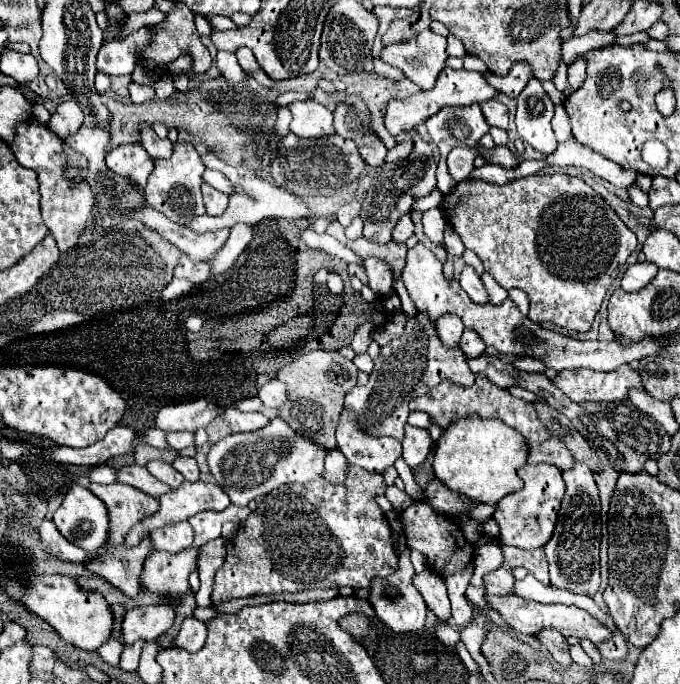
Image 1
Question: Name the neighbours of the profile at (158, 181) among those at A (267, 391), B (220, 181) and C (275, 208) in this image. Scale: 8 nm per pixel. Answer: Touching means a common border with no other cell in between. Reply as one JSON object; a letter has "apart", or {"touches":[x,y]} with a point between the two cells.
{"A":"apart","B":{"touches":[203,175]},"C":{"touches":[195,217]}}

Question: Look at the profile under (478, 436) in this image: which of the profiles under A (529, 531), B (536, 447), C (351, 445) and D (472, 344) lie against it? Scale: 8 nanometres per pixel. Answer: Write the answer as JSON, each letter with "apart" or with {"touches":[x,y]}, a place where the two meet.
{"A":{"touches":[516,490]},"B":{"touches":[500,421]},"C":"apart","D":"apart"}

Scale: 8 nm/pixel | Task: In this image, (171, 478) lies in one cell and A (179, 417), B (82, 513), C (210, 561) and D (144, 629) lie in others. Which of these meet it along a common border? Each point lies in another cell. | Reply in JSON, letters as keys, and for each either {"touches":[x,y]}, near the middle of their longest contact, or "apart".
{"A":"apart","B":"apart","C":"apart","D":"apart"}

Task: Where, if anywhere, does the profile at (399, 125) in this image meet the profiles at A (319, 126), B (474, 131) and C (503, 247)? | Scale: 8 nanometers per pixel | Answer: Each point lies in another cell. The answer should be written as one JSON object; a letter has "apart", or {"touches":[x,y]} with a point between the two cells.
{"A":"apart","B":{"touches":[450,106]},"C":"apart"}

